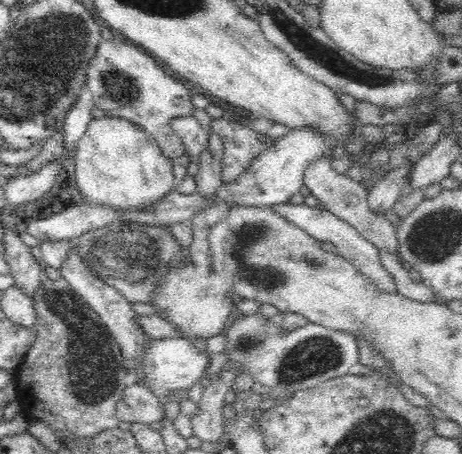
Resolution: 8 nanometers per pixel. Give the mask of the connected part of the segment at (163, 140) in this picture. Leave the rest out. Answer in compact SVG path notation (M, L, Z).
M101 39L86 70L85 88L92 94L96 108L104 110L107 116L125 118L143 127L155 138L167 158L179 158L185 154L185 147L170 122L174 118L191 116L196 110L190 99L191 87L167 75L157 62L141 52L141 48L127 42Z

